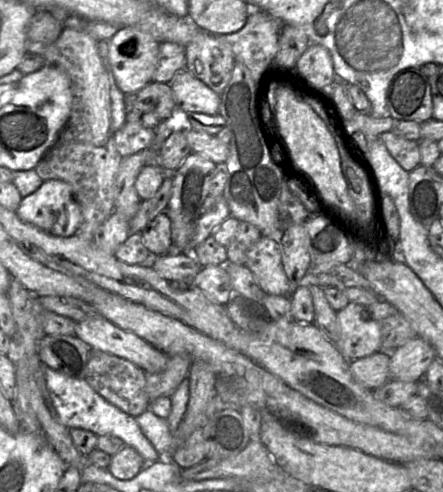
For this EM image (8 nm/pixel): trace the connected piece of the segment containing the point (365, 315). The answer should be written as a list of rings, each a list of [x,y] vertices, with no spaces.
[[[349,302],[337,311],[339,339],[335,344],[344,358],[353,361],[381,349],[381,330],[366,306]]]

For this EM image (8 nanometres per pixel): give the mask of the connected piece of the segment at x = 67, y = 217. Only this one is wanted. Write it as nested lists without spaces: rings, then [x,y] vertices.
[[[57,179],[44,181],[34,193],[22,198],[16,214],[22,221],[60,237],[76,234],[82,222],[70,184]]]

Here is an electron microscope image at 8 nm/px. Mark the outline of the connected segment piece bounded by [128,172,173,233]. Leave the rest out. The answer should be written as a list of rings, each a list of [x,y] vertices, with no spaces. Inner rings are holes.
[[[166,172],[166,177],[156,192],[147,200],[142,200],[138,212],[129,220],[130,232],[141,232],[158,214],[165,212],[172,194],[173,173]]]

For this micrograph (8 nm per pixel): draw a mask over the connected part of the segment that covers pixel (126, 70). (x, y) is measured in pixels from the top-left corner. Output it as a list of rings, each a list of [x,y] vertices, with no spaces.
[[[120,27],[109,40],[109,63],[111,65],[116,84],[125,94],[132,94],[145,87],[152,81],[153,73],[158,63],[160,43],[151,35],[133,27]]]

